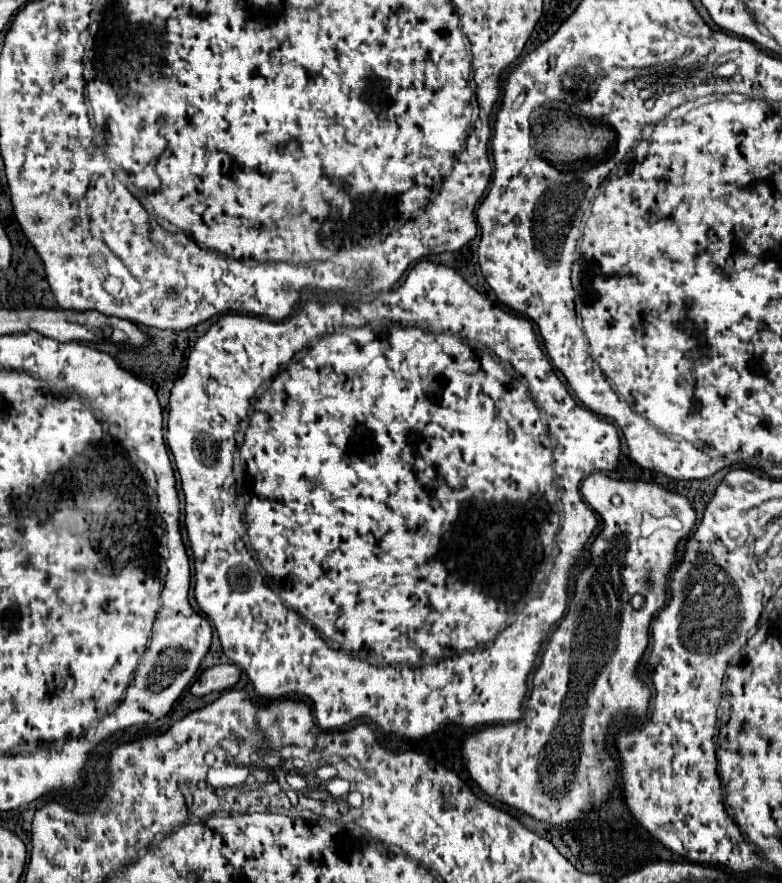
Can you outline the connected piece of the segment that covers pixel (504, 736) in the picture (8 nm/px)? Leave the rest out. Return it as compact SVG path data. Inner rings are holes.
M592 473L582 483L581 494L584 500L590 503L590 507L602 517L602 527L588 549L588 561L580 567L576 575L574 599L570 599L568 603L568 615L552 633L546 645L548 653L542 655L544 665L540 665L536 669L538 673L534 673L532 693L524 701L524 719L508 725L490 725L474 731L478 735L466 733L460 737L462 761L470 777L480 785L486 795L490 795L498 803L510 805L520 813L528 813L536 821L544 821L550 825L568 825L586 819L594 809L602 807L606 799L610 799L612 791L618 785L618 763L606 747L610 725L618 717L646 719L648 715L650 687L640 681L638 663L650 641L648 629L652 615L658 613L666 603L666 585L672 565L676 563L678 543L688 537L696 523L696 511L688 497L672 493L654 481L614 479L606 473ZM664 515L676 517L682 523L682 529L674 531L662 527L652 531L644 539L644 517L660 519ZM634 595L644 597L642 609L634 609L630 605L630 599ZM540 761L544 761L544 785L558 785L560 793L548 791L544 789L544 785L540 785Z

